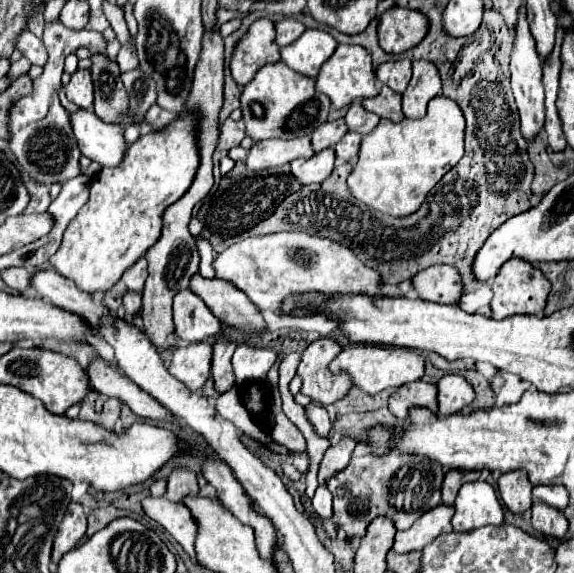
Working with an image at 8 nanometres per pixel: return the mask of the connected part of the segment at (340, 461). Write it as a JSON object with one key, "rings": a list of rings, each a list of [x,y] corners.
{"rings":[[[343,435],[337,445],[331,445],[331,447],[325,451],[325,457],[323,457],[321,469],[319,469],[319,483],[321,483],[321,485],[327,483],[327,479],[329,479],[335,471],[341,471],[343,467],[347,467],[355,445],[357,445],[357,439],[355,439],[355,437]]]}

